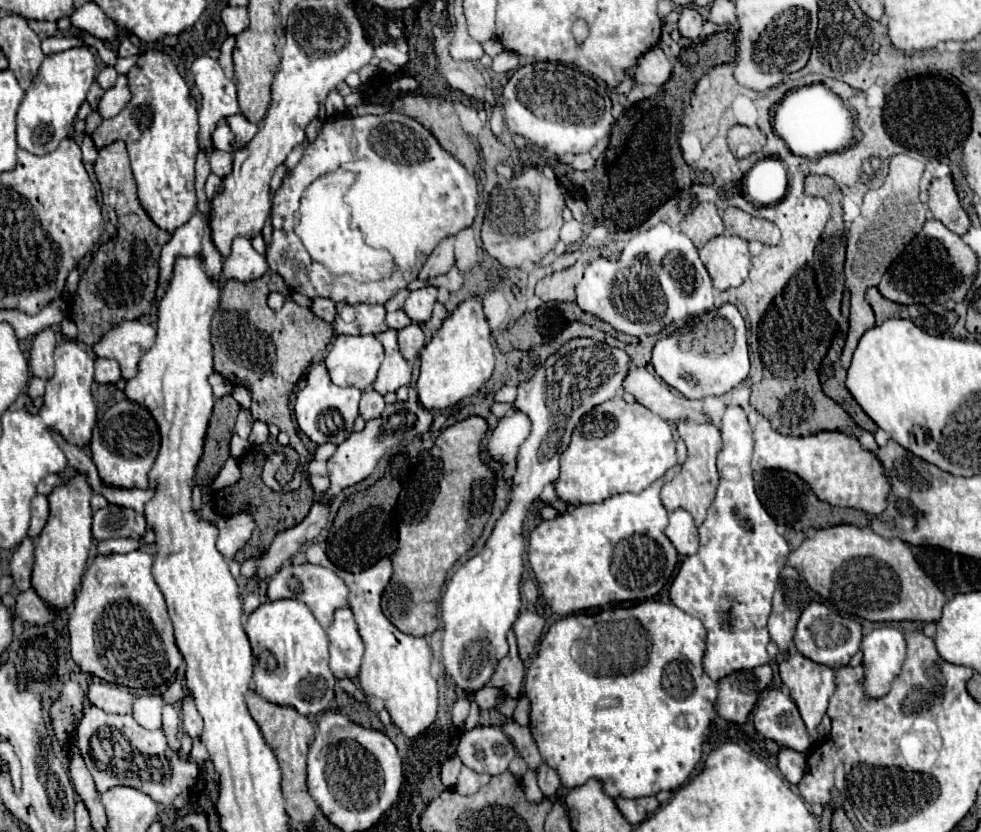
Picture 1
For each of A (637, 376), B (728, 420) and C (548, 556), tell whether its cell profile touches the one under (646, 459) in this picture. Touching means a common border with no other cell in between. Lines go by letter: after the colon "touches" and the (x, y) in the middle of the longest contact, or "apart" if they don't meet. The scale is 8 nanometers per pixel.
A: touches (654, 412)
B: apart
C: touches (620, 493)

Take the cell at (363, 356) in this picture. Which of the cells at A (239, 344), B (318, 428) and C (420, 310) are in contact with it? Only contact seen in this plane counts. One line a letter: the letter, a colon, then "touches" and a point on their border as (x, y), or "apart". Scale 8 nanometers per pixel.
A: touches (329, 345)
B: touches (333, 381)
C: apart

